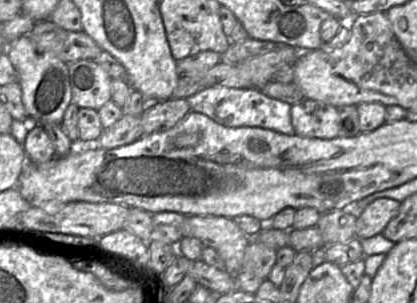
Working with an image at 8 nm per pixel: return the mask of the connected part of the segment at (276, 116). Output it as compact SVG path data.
M221 85L209 86L187 98L190 109L202 113L226 127L260 127L285 135L294 135L290 104L270 98L257 88L231 88Z

